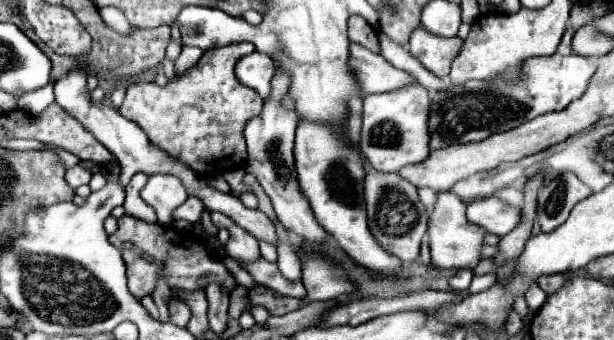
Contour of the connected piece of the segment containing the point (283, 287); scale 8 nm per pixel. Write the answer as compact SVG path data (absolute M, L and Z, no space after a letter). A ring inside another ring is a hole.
M256 261L256 263L248 263L242 265L256 283L270 287L282 295L290 295L290 297L298 297L298 299L306 299L306 289L302 285L302 281L288 281L286 277L282 277L280 269L276 263L268 263L268 261Z

